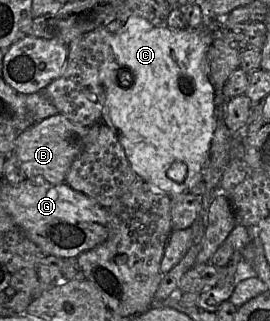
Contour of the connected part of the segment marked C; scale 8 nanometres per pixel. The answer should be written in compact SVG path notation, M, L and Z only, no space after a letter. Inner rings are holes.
M132 16L114 32L111 57L100 68L100 80L105 90L102 122L116 133L137 176L156 185L169 196L190 192L201 181L202 169L217 127L216 105L219 105L219 97L207 76L207 52L215 39L212 28L217 29L214 20L216 18L198 28L175 31ZM123 72L128 74L129 80L121 79ZM178 165L185 165L187 169L183 182L168 176L168 172Z

